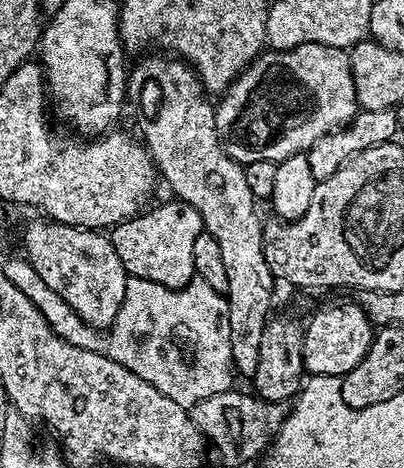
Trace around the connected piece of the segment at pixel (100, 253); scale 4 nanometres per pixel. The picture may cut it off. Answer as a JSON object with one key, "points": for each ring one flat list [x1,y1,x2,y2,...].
{"points":[[41,221,26,227,23,250,29,266,37,273,37,281,45,284,79,320,86,321,93,329,108,330,115,315,119,315,119,307,123,307,127,287,127,274,123,263,119,263,119,255,115,255,115,247,104,232,81,229,77,225,58,225]]}

